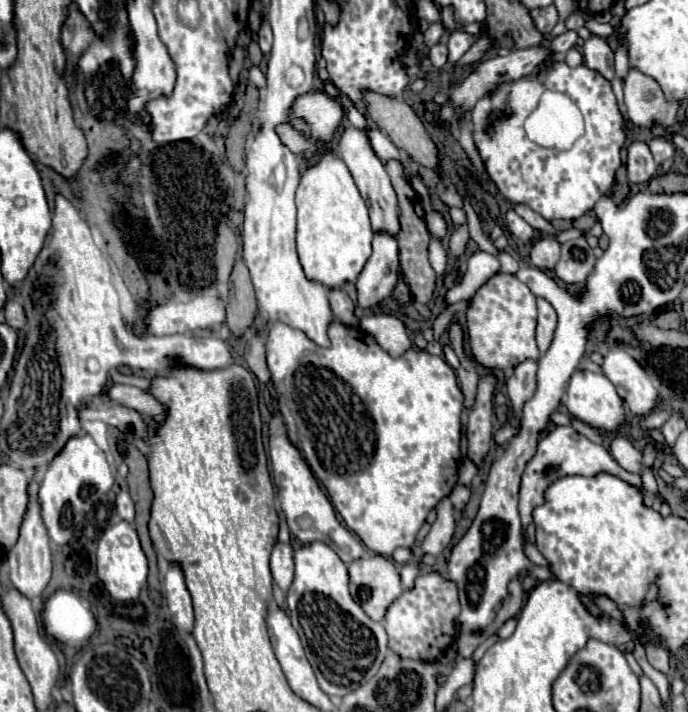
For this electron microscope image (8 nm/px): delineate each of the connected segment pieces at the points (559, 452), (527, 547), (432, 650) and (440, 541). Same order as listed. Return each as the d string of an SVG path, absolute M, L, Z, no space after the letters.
M554 427L552 431L548 431L546 435L542 435L538 439L536 453L530 457L530 461L526 463L526 469L524 469L522 477L520 477L520 505L518 505L518 511L520 511L520 517L522 517L522 525L526 527L532 521L532 509L544 503L544 491L556 479L566 477L566 475L594 475L594 473L600 473L600 471L608 471L612 475L618 475L624 481L628 481L628 483L632 483L632 485L636 485L636 487L642 489L640 475L626 473L610 457L610 453L602 445L590 441L588 437L584 437L582 433L574 431L572 427Z
M522 529L522 537L524 537L524 553L526 553L526 557L528 557L532 563L536 563L536 565L546 567L548 563L544 561L542 553L540 553L536 547L532 547L532 543L528 543L528 535L526 535L526 531L524 531L524 529Z
M438 571L422 573L416 577L414 587L406 589L386 611L384 627L388 633L388 649L402 659L418 659L434 663L442 657L444 649L458 637L456 615L460 613L458 587L454 581L444 579Z
M444 497L436 505L436 521L434 521L430 533L426 535L426 539L422 541L422 551L430 553L430 555L440 555L442 549L446 549L450 545L452 533L454 533L454 507L452 507L450 499Z

